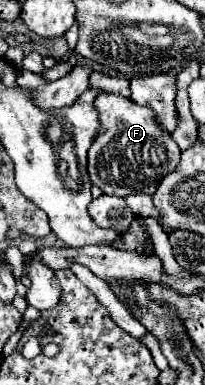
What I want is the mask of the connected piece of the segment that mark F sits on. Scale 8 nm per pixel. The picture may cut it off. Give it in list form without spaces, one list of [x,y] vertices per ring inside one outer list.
[[[100,93],[96,97],[96,107],[100,111],[102,125],[96,143],[88,151],[88,173],[92,183],[98,185],[106,195],[152,195],[158,189],[158,183],[170,175],[180,161],[180,149],[176,141],[160,127],[150,107],[132,103],[122,95]]]

